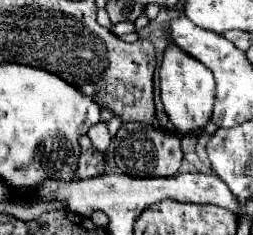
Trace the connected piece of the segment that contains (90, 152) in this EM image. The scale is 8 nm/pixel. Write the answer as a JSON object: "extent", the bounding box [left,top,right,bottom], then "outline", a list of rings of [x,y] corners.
{"extent":[75,135,105,179],"outline":[[[83,135],[79,139],[79,145],[81,145],[81,155],[79,155],[79,163],[77,163],[75,175],[79,179],[101,175],[105,171],[105,157],[91,145],[91,141],[89,141],[87,135]]]}

